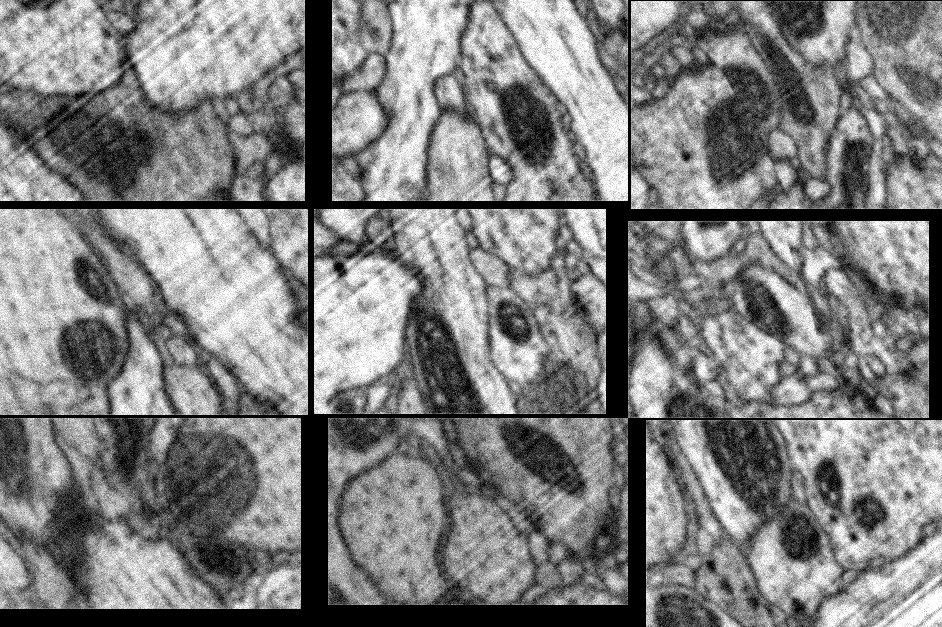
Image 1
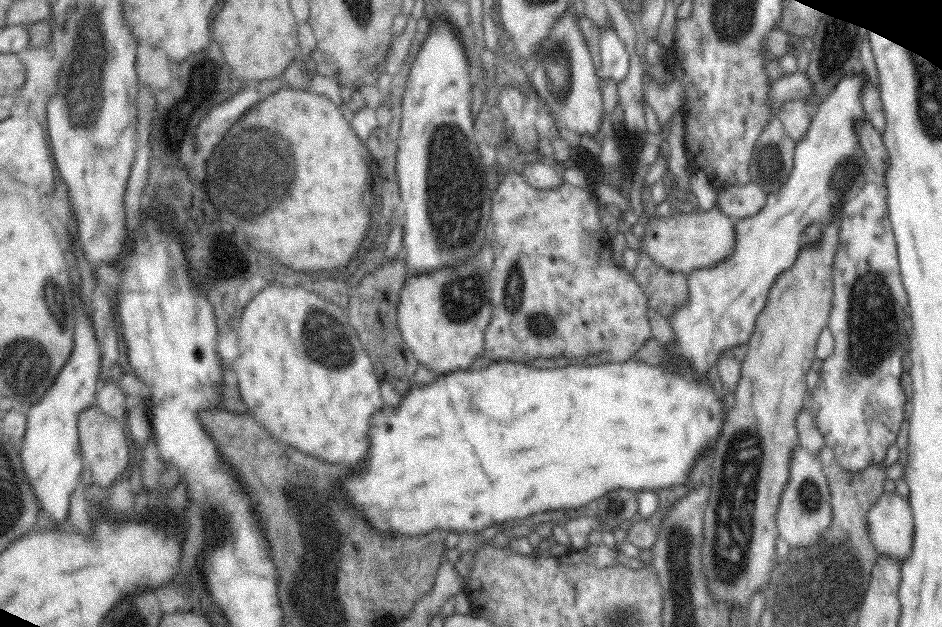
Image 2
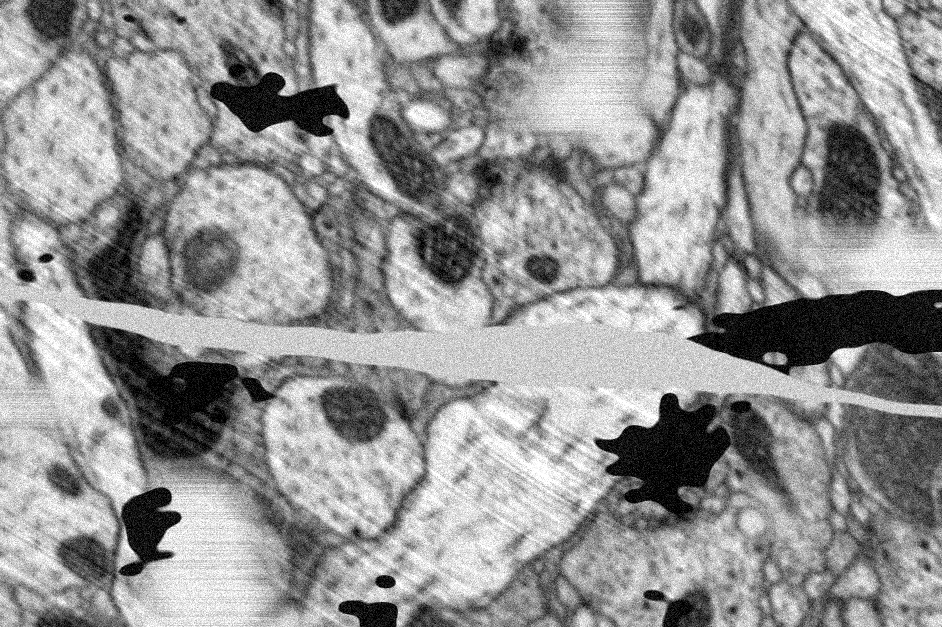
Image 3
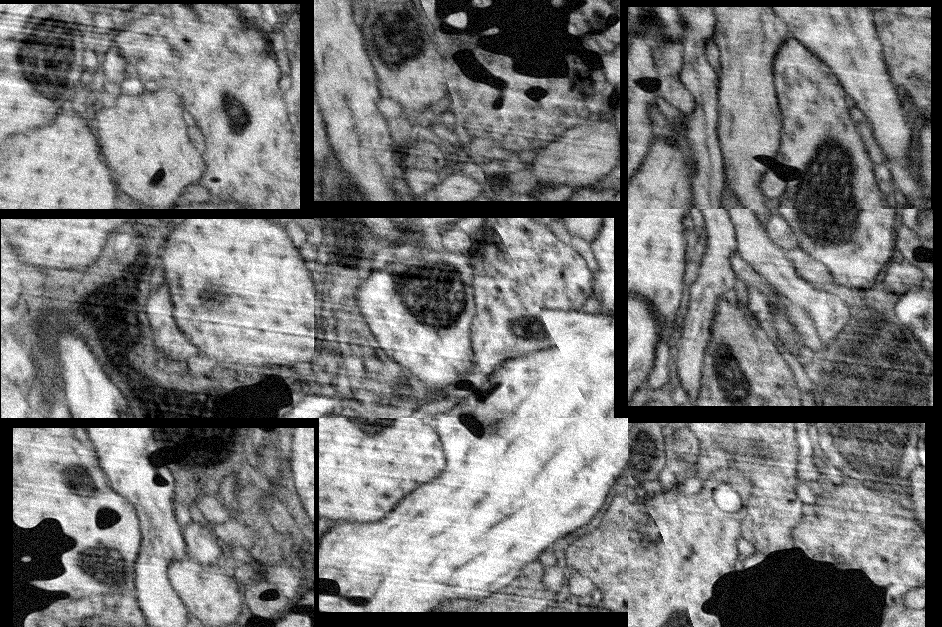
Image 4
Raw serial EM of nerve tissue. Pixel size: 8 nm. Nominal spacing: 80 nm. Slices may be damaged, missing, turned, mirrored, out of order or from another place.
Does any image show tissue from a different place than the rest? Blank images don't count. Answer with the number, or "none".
none

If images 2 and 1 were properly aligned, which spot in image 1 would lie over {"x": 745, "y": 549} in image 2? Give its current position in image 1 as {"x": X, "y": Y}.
{"x": 475, "y": 397}

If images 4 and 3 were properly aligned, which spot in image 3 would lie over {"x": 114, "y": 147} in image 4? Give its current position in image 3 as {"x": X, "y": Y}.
{"x": 122, "y": 105}

